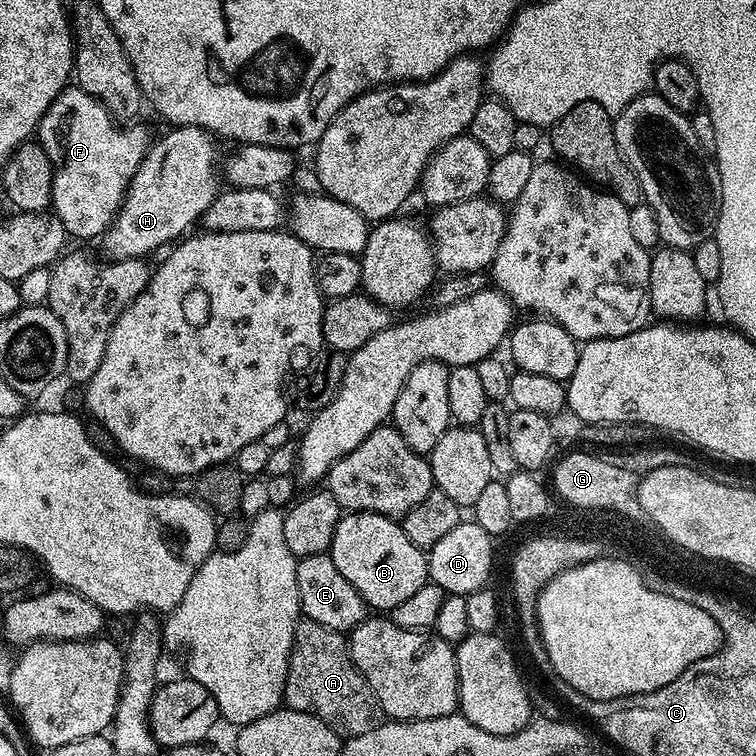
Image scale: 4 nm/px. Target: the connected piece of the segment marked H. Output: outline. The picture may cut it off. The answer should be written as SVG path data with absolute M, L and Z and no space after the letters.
M177 125L166 136L162 137L157 143L156 141L149 147L149 150L142 162L138 166L138 170L135 171L134 178L131 179L130 186L127 188L127 194L124 196L123 204L120 207L118 215L112 220L111 226L100 238L102 248L104 250L103 255L107 259L111 260L132 260L141 259L147 257L148 253L162 247L164 244L177 241L180 237L183 237L190 229L188 229L195 221L196 223L203 217L204 212L213 204L213 200L220 193L220 186L218 186L218 170L216 164L218 162L218 152L214 143L215 139L212 134L205 131L204 128L190 127L188 125Z

